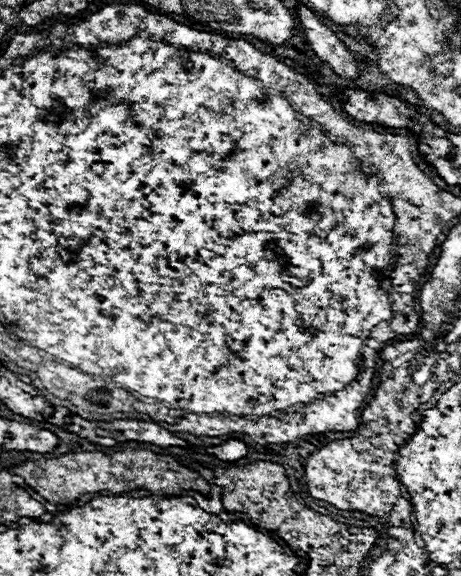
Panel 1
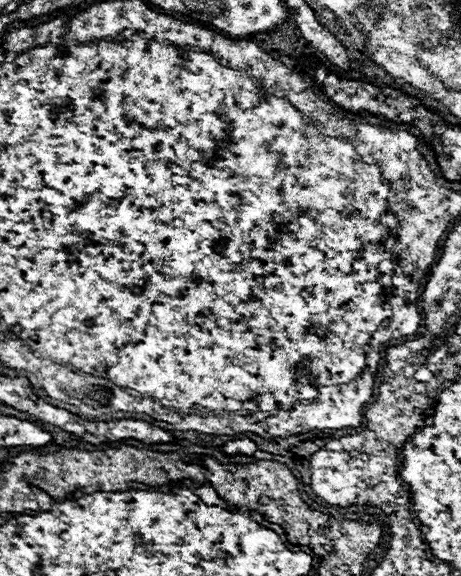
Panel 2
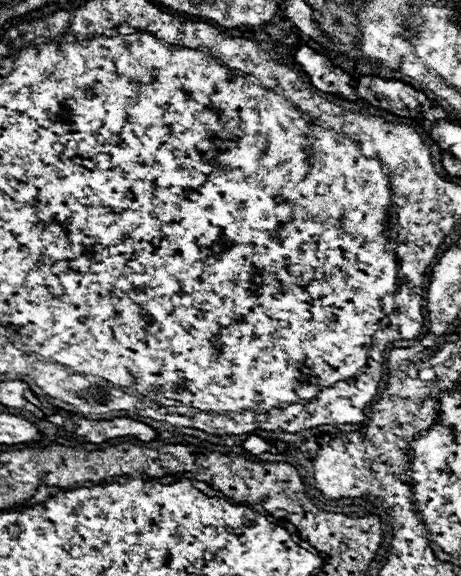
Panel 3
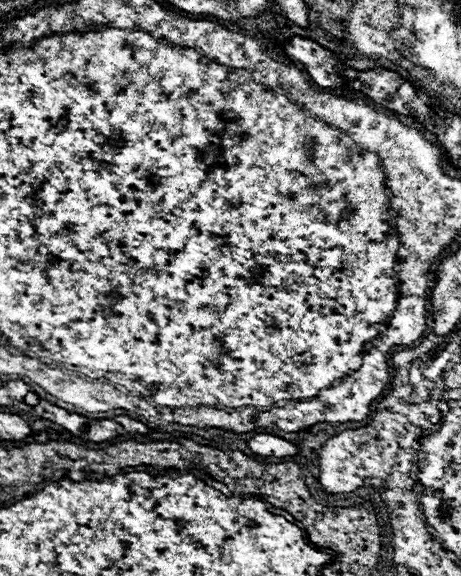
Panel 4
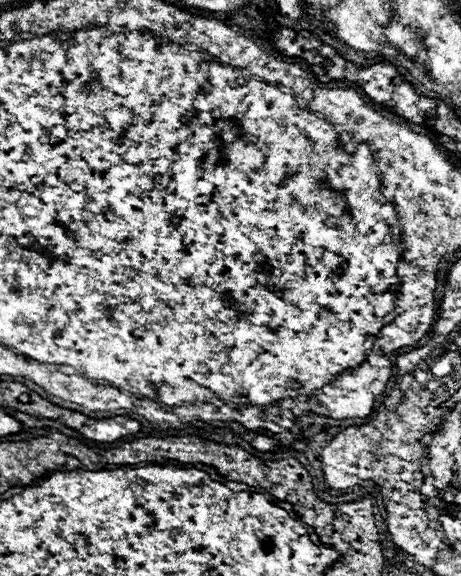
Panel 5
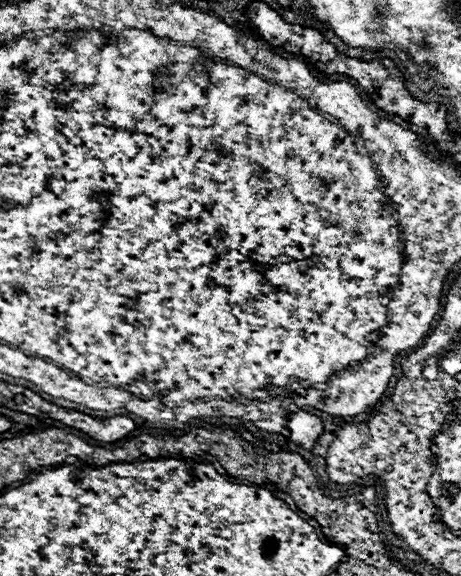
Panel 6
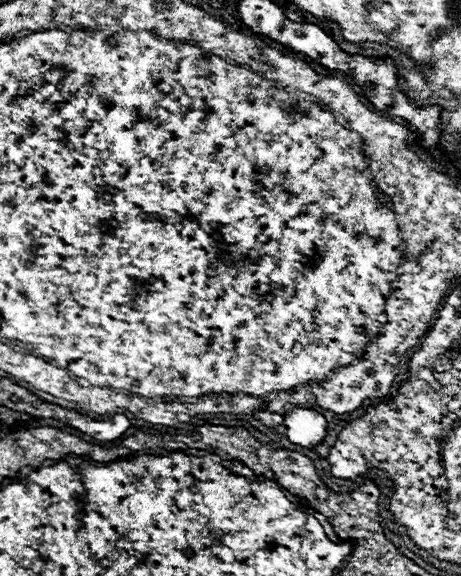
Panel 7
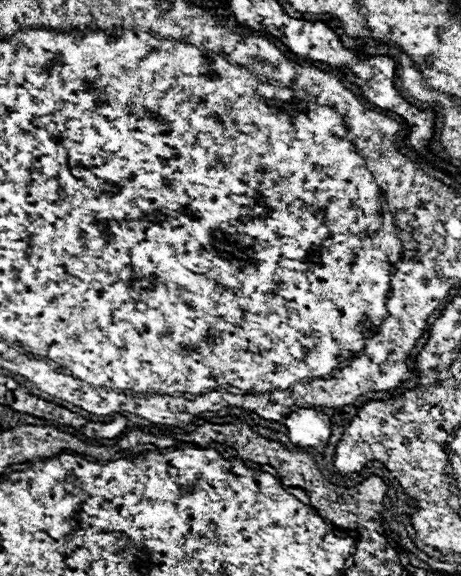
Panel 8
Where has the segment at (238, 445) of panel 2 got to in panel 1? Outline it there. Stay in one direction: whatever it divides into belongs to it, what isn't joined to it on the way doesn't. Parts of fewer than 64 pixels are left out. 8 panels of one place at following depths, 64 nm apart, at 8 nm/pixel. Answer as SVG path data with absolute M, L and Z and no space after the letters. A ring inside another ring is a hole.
M228 440L220 446L208 448L210 454L216 454L220 460L238 460L244 458L248 454L248 444L242 440Z

